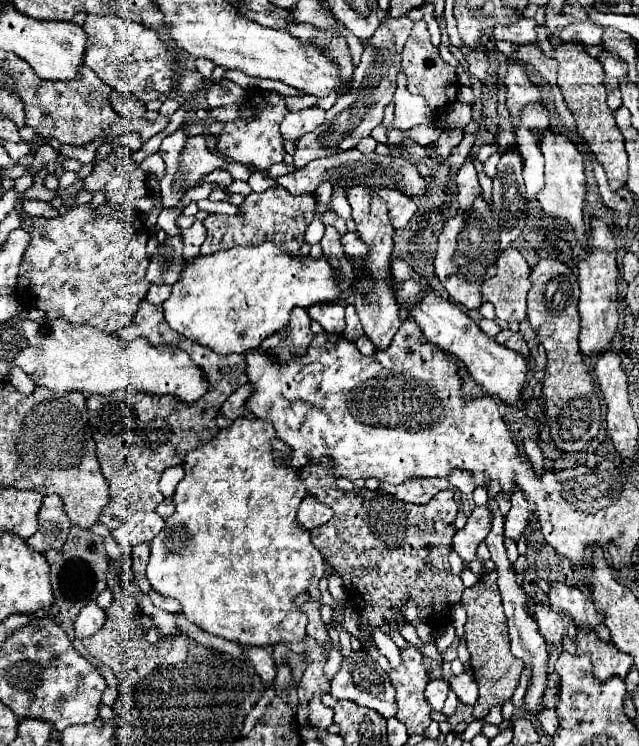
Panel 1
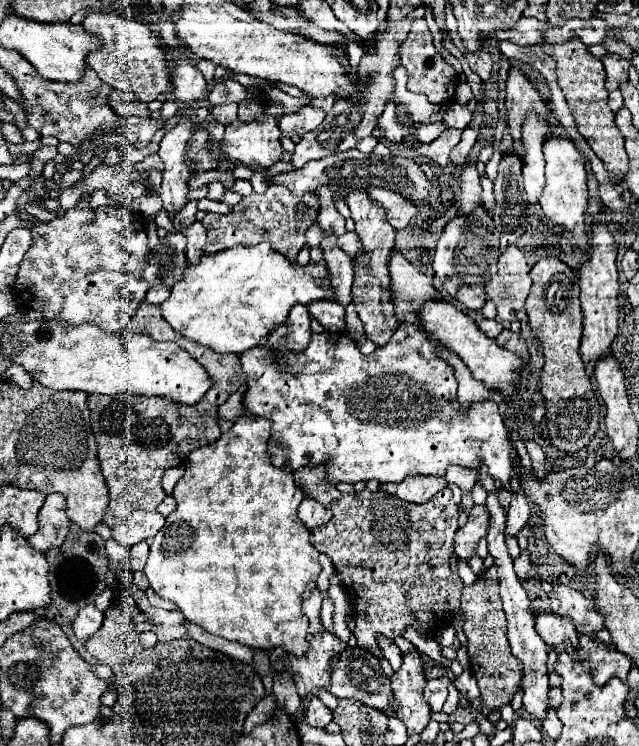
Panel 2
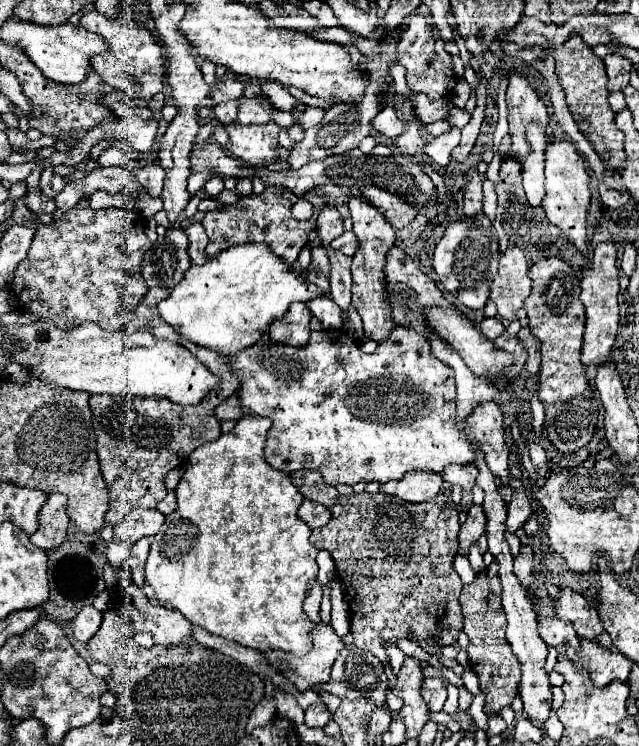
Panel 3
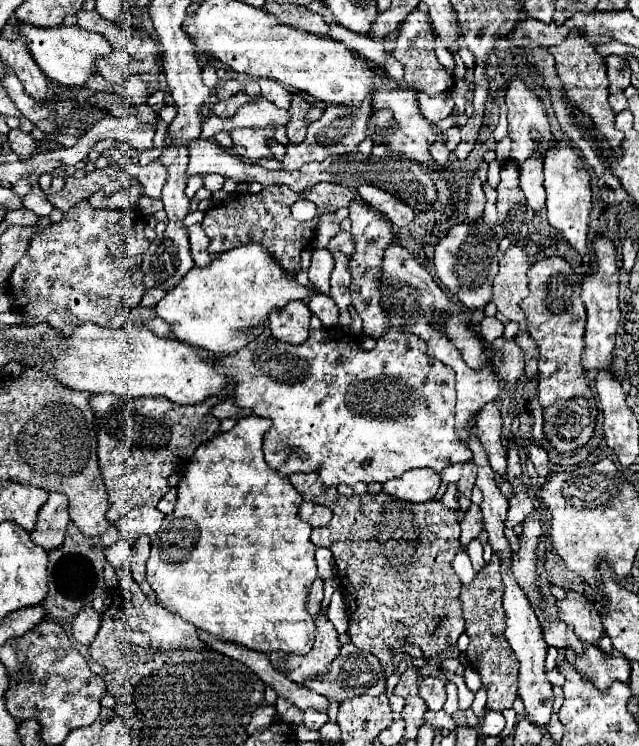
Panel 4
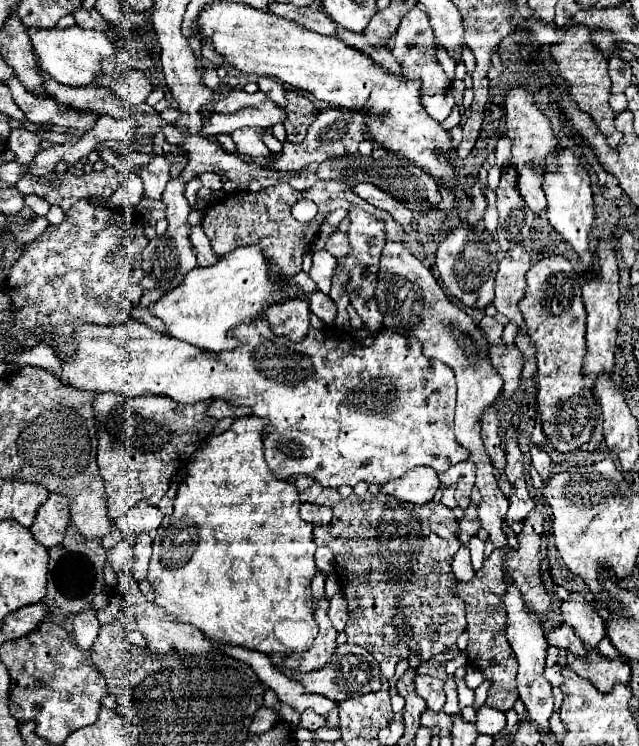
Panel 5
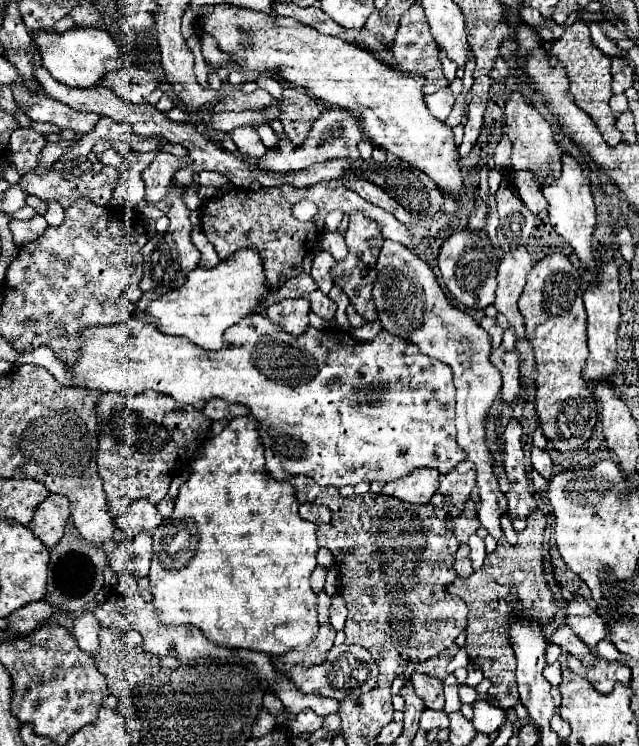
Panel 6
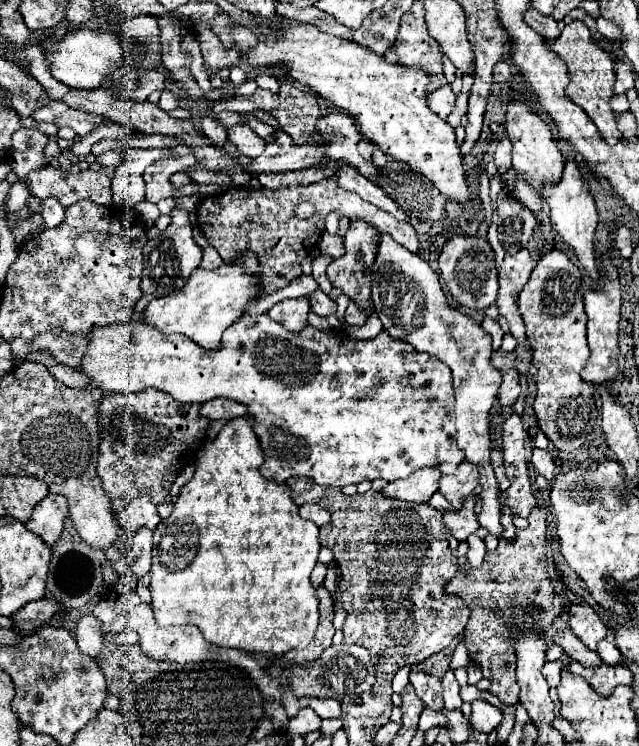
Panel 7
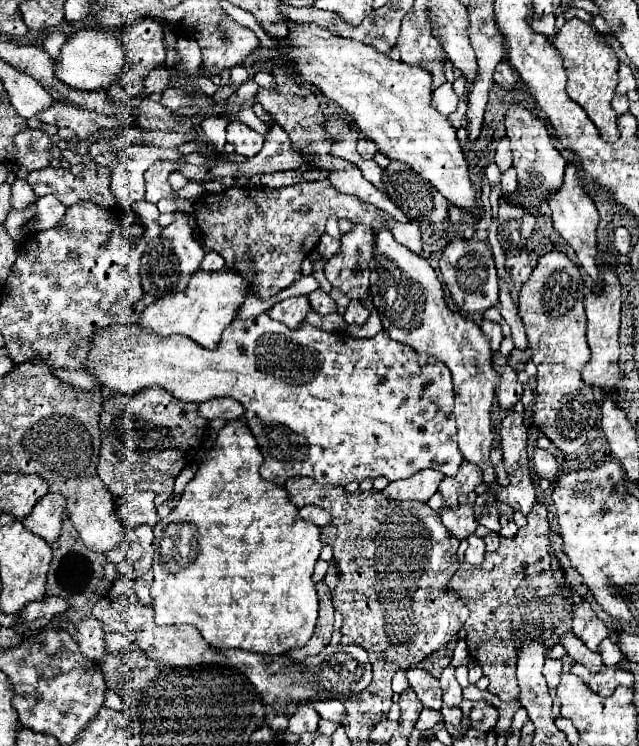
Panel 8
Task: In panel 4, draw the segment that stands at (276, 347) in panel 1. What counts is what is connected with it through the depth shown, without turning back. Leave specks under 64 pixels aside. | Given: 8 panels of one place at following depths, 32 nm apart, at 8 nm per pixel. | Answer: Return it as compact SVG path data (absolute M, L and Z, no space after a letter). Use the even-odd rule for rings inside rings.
M290 302L280 314L272 314L268 324L270 334L282 342L302 344L310 332L310 316L312 312L308 310L306 302Z

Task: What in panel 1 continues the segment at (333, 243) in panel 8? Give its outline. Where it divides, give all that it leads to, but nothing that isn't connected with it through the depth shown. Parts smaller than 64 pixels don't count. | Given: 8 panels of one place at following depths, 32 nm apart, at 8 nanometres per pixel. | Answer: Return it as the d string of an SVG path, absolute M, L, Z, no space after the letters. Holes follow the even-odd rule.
M356 232L344 234L340 242L342 242L342 248L344 248L344 254L354 258L354 260L360 260L368 254L368 246L362 242L362 238Z

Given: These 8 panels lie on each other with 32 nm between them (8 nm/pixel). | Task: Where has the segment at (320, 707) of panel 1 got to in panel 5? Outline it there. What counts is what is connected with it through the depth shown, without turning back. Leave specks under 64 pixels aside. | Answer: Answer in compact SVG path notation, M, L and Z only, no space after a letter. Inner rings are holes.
M304 710L302 718L300 718L300 726L306 728L306 730L318 730L324 722L326 722L326 718L316 714L314 710Z

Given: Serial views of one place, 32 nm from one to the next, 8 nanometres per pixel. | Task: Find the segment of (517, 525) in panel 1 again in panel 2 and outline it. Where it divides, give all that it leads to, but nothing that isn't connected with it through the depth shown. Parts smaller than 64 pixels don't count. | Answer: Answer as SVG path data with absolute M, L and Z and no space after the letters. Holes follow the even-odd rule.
M522 490L514 492L510 508L506 512L506 536L518 536L518 532L528 524L530 504Z

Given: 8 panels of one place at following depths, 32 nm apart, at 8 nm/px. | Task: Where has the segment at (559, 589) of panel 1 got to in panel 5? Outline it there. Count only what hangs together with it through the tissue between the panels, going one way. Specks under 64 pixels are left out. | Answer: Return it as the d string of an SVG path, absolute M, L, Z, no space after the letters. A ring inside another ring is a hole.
M578 592L570 594L566 602L560 602L562 618L568 626L574 628L576 636L590 648L596 648L598 642L606 636L606 628L598 612L592 608L592 604Z

